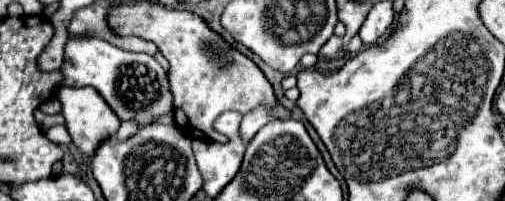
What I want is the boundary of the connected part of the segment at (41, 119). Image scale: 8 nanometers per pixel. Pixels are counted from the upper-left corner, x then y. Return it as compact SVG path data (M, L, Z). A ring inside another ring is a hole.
M40 110L35 111L34 117L43 133L46 133L49 128L56 124L55 118L64 118L62 113L56 115L47 115Z

